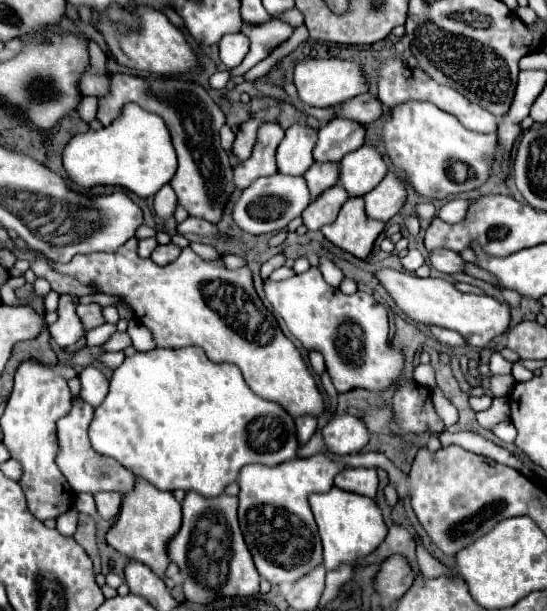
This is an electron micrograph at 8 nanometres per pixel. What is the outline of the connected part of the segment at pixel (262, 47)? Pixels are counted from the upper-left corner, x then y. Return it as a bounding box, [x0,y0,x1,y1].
[230,18,294,76]

